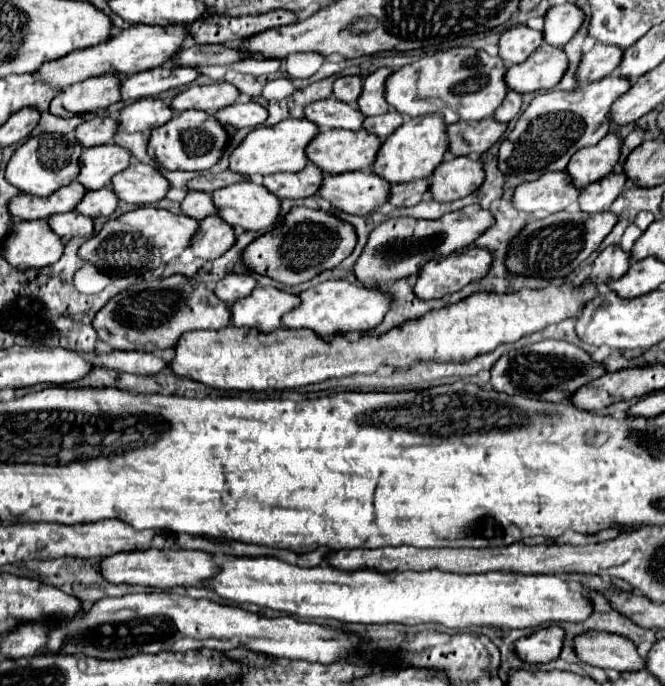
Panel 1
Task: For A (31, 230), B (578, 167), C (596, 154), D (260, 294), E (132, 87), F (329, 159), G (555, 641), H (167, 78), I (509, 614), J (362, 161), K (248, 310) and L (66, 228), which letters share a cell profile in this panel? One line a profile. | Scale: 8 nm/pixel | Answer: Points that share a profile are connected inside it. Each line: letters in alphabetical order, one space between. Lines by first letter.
A
B C
D K
E H
F J
G
I
L

